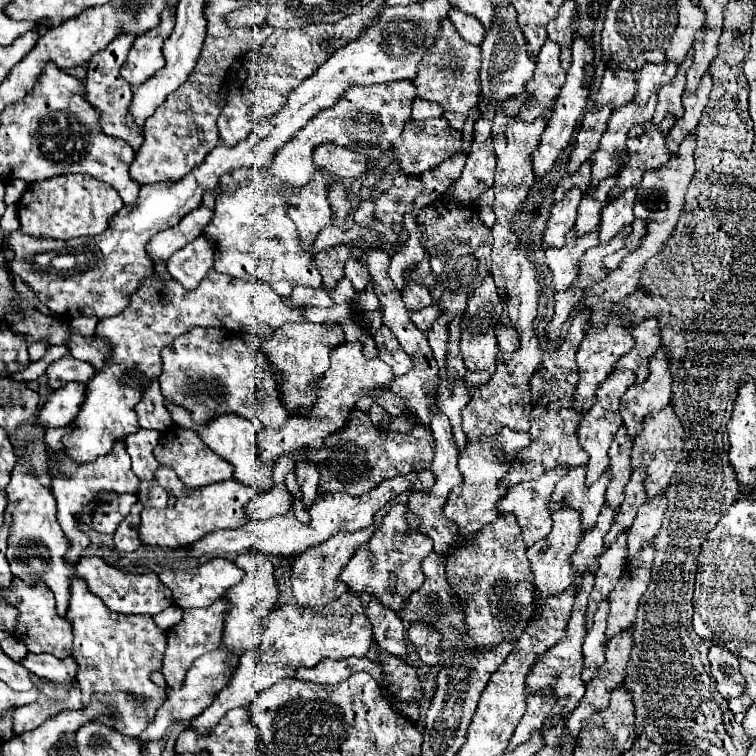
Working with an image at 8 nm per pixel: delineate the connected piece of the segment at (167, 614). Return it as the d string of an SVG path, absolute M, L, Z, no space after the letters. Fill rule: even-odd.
M170 605L164 613L154 615L154 621L156 621L156 625L160 625L162 629L172 629L174 625L180 623L182 613L184 613L184 609L180 609L178 605Z

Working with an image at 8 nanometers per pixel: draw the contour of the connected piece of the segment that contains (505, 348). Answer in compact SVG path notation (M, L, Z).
M498 327L496 329L496 335L498 335L498 345L500 345L500 351L502 353L514 353L520 347L520 339L518 339L516 329Z

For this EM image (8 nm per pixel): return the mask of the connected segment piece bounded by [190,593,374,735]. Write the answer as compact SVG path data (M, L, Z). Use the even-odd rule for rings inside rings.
M344 593L338 601L332 601L322 609L300 607L296 603L282 605L262 621L262 641L256 651L244 653L240 665L236 667L236 677L232 677L228 689L222 689L216 695L216 701L190 721L190 727L196 729L200 735L206 735L230 709L250 707L264 689L272 687L274 683L286 677L292 677L298 665L312 667L318 665L322 659L340 661L352 655L364 657L372 643L372 625L368 625L360 599L352 593Z

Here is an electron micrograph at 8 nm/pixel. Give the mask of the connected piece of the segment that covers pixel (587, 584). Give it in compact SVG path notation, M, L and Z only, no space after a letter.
M586 571L584 577L582 577L580 591L576 595L576 605L574 605L574 613L572 613L572 617L568 621L566 635L544 657L540 657L540 661L536 661L536 665L532 667L532 673L526 679L526 691L528 693L534 693L536 689L544 689L544 693L548 693L548 689L552 689L558 699L566 697L568 699L568 711L576 709L576 705L584 697L584 681L582 681L584 655L582 655L582 643L584 643L584 637L586 637L586 631L588 631L586 629L586 609L588 609L588 595L590 595L592 587L594 587L594 573Z

